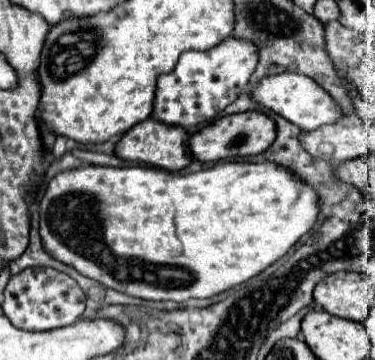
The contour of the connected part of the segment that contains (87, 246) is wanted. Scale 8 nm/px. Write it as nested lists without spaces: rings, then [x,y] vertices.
[[[217,163],[209,169],[197,171],[197,173],[169,173],[153,167],[97,167],[97,165],[83,165],[77,169],[69,169],[65,173],[59,173],[49,181],[45,195],[39,203],[39,235],[43,249],[63,265],[69,265],[77,269],[83,277],[89,277],[97,283],[101,283],[107,289],[115,289],[119,293],[147,299],[147,301],[175,301],[183,303],[187,299],[205,299],[213,297],[221,291],[227,291],[239,283],[249,281],[263,269],[267,269],[271,263],[281,259],[297,241],[301,235],[305,235],[315,219],[317,219],[319,207],[317,207],[317,193],[297,177],[293,177],[287,169],[275,163]]]

